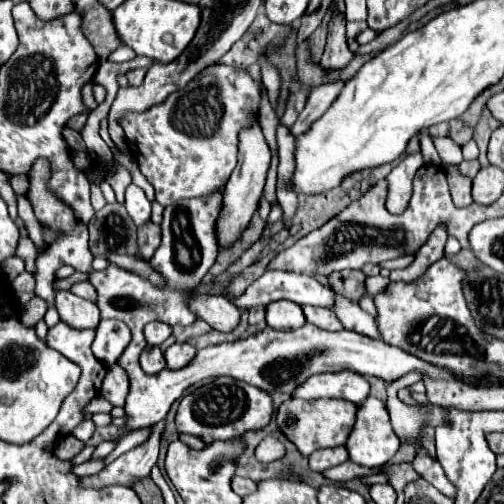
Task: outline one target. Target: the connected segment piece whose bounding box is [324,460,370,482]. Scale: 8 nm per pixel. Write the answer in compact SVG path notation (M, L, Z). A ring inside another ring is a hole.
M350 460L344 462L344 464L340 464L340 466L336 466L336 468L330 468L330 470L324 472L326 478L336 480L336 482L346 482L346 480L352 480L352 478L364 476L364 474L370 474L370 470L368 470L368 468L362 468L362 466L356 466L356 464L350 462Z

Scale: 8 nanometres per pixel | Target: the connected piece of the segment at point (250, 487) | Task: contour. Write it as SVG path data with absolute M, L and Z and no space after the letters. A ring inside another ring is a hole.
M234 476L232 478L232 490L238 494L238 496L246 496L250 492L256 490L256 482L248 480L248 478L240 478L240 476Z

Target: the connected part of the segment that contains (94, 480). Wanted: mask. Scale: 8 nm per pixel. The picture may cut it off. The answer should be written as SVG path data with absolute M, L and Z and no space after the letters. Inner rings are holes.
M158 422L148 442L122 454L112 464L108 464L100 474L88 476L88 482L92 486L100 486L100 482L120 482L126 486L134 486L136 480L148 478L152 466L158 460L158 442L160 442L162 430L164 430L164 422Z

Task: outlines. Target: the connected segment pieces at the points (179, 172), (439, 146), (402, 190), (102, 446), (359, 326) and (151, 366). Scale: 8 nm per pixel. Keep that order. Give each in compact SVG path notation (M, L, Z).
M212 64L186 88L142 114L130 114L122 126L140 172L156 190L162 206L184 198L208 196L222 186L236 166L238 132L258 112L260 90L246 70Z
M449 137L434 139L434 145L442 161L442 166L458 165L463 160L462 149Z
M420 152L406 154L402 162L386 176L388 180L388 210L390 212L402 212L410 200L412 194L412 178L418 172L418 168L424 164L424 158Z
M106 440L96 446L94 454L92 455L90 460L97 460L104 458L107 456L111 451L115 449L117 442Z
M334 292L334 298L336 298L334 314L338 314L338 320L342 322L344 328L372 336L372 338L380 338L378 326L368 312L364 312L354 300L350 300L338 292Z
M146 346L140 354L140 366L146 370L146 374L158 374L160 370L164 370L166 362L162 350L156 346Z

